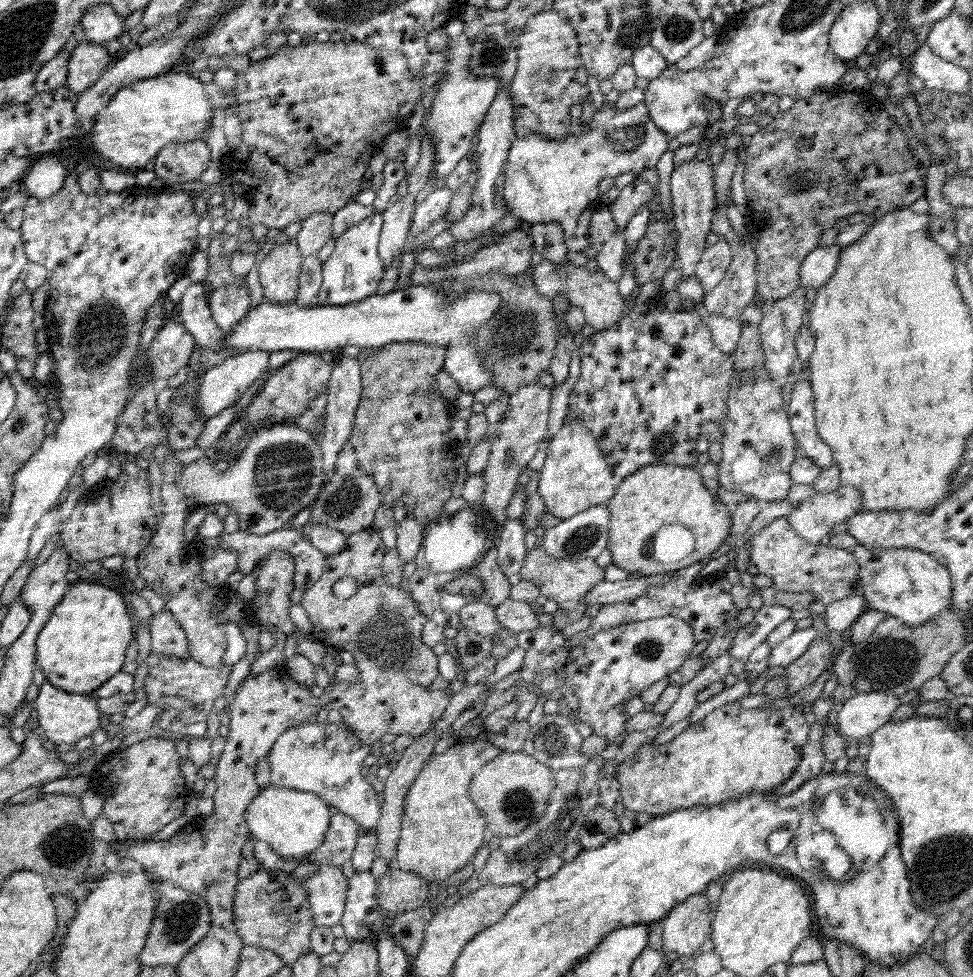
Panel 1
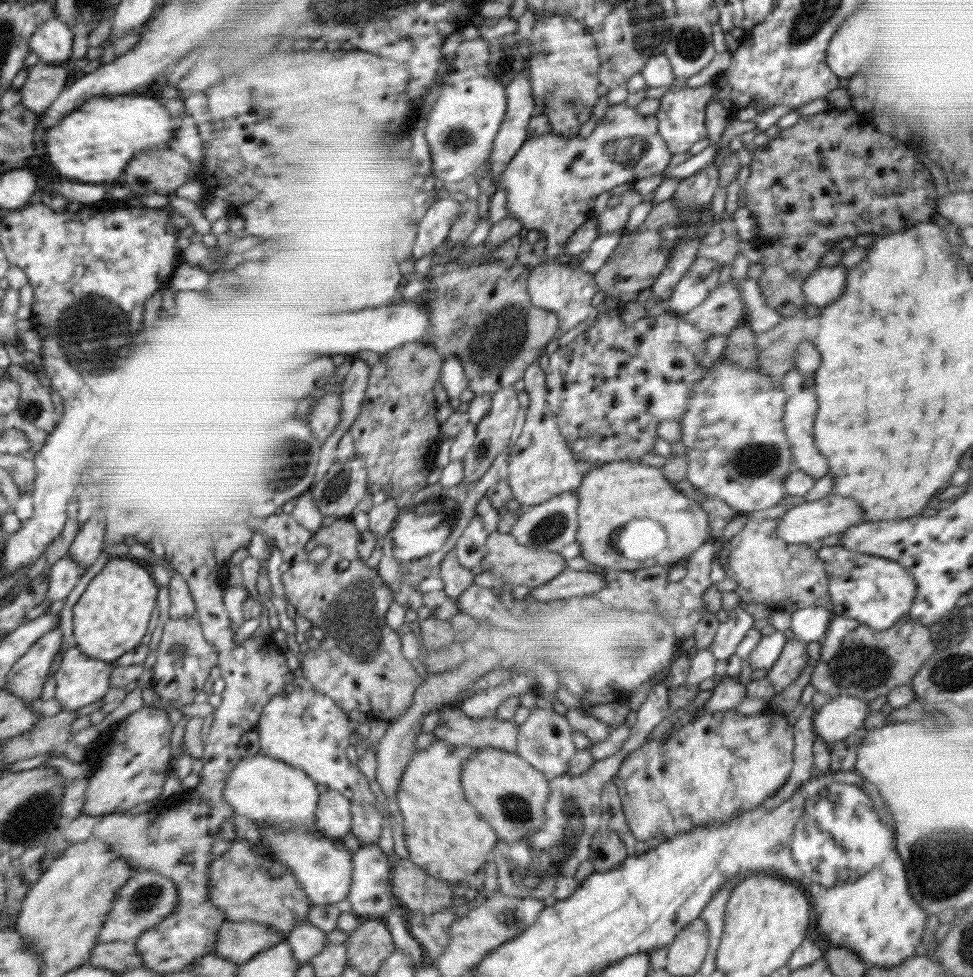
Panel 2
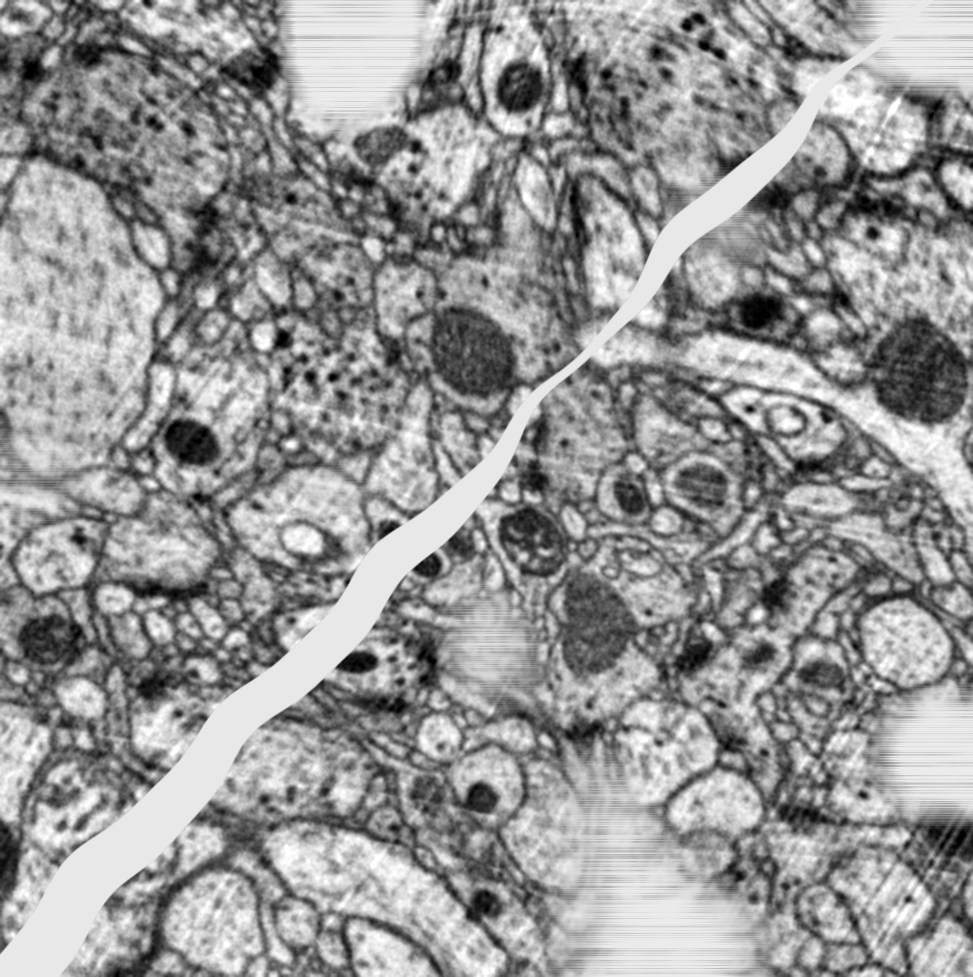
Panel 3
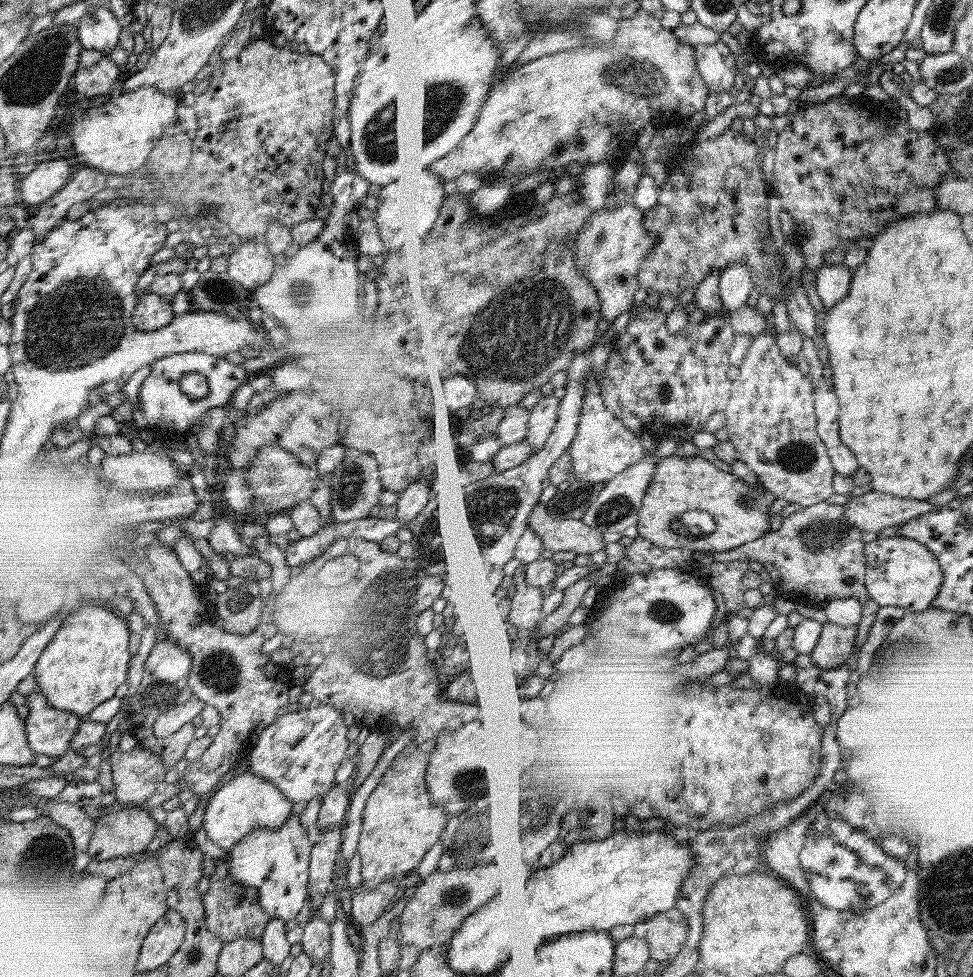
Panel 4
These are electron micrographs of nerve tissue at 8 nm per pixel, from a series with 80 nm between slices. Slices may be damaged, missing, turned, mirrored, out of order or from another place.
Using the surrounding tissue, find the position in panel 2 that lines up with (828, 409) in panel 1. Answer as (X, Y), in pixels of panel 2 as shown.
(833, 424)

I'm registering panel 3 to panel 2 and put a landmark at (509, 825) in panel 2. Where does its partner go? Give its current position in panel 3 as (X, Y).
(483, 816)

